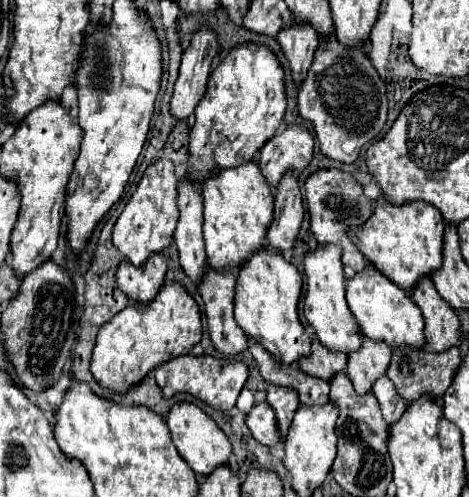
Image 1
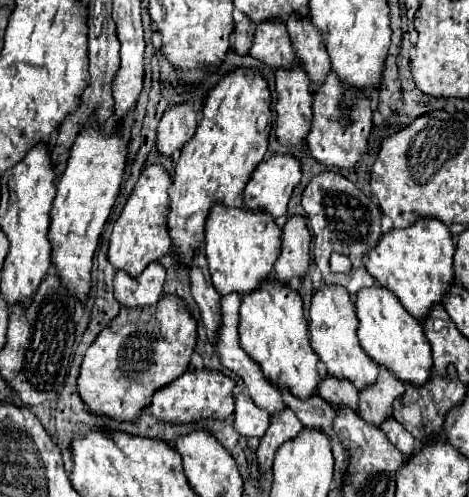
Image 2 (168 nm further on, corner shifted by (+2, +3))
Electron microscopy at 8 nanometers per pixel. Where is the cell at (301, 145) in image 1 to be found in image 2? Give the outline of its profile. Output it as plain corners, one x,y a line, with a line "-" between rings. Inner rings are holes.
270,156
260,162
244,190
244,206
248,210
264,210
272,218
286,214
292,190
302,178
300,164
294,156

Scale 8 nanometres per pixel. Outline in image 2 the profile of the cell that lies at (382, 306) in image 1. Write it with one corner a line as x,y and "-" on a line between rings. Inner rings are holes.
380,286
360,290
356,296
356,314
360,320
358,340
372,362
390,370
398,380
412,386
422,386
430,380
432,352
424,336
422,322
410,316
390,290

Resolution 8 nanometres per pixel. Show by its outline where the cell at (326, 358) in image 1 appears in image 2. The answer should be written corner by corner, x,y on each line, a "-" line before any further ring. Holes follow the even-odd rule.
326,376
320,382
320,392
318,394
328,404
332,404
334,408
346,406
346,408
358,412
358,390
354,390
354,386
348,380
336,380
336,378

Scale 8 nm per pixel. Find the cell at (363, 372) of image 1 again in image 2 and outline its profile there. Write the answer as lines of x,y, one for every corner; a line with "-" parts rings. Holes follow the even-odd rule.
380,368
376,384
360,392
360,416
366,422
382,426
382,422
392,416
394,400
402,398
404,390
406,386
400,380
396,380
388,370

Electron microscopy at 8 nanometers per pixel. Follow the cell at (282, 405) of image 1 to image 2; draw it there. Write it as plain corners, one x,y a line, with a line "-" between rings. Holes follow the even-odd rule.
286,408
280,414
276,414
276,418
272,416
270,418
270,426
268,426
258,450
256,450
258,470
260,472
268,472
272,468
272,460
274,460
276,450
284,442
296,438
300,434
300,430
302,430
302,424
300,424
300,420
294,416
294,412
290,408

